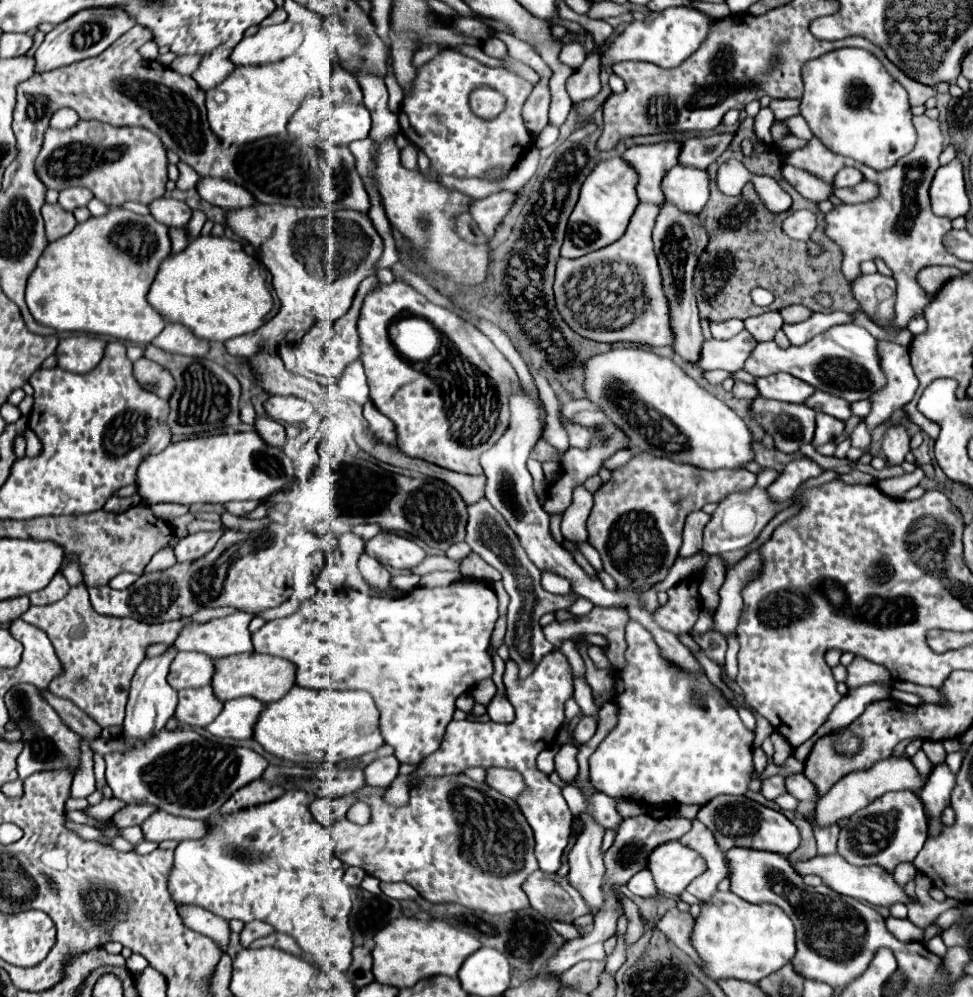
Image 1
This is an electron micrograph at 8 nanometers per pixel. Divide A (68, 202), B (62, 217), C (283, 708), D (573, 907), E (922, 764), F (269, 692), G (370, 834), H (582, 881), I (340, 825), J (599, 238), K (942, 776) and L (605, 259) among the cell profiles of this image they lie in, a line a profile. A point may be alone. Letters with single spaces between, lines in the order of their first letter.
A
B
C
D
E
F
G I
H
J
K
L

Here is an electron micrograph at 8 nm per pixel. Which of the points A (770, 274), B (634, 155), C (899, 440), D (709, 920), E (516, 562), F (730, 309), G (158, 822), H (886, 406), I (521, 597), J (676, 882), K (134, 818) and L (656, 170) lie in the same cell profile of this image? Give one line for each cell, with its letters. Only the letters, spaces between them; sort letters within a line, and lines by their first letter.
A F
B L
C
D
E I
G
H
J
K

